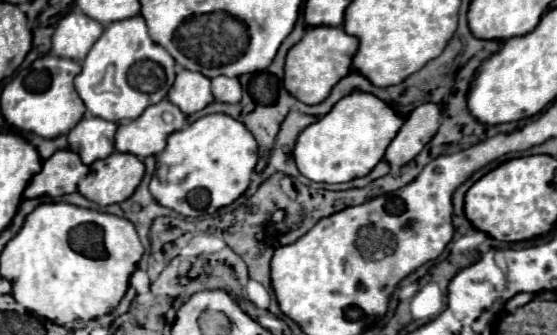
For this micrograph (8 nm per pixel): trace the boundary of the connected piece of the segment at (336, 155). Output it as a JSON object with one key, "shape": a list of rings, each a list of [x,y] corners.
{"shape":[[[354,91],[342,97],[330,113],[300,131],[294,147],[298,171],[316,183],[346,183],[368,175],[382,161],[386,147],[400,131],[404,119],[372,93]]]}

